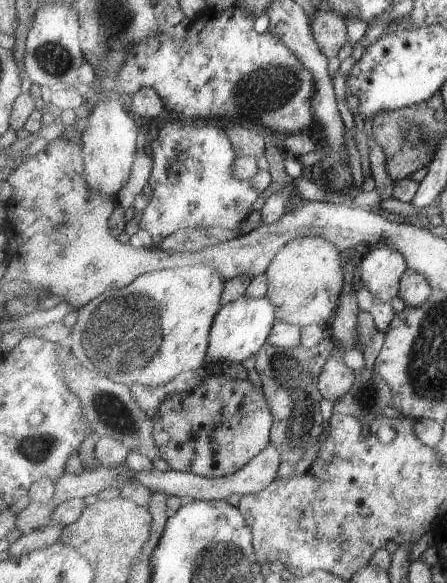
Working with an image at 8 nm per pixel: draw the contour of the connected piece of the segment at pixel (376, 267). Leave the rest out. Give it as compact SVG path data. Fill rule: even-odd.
M387 245L377 246L376 249L360 256L357 265L359 266L360 280L363 288L369 289L369 292L372 292L375 298L378 298L384 303L388 303L393 298L398 297L403 275L408 269L407 261L402 252Z

